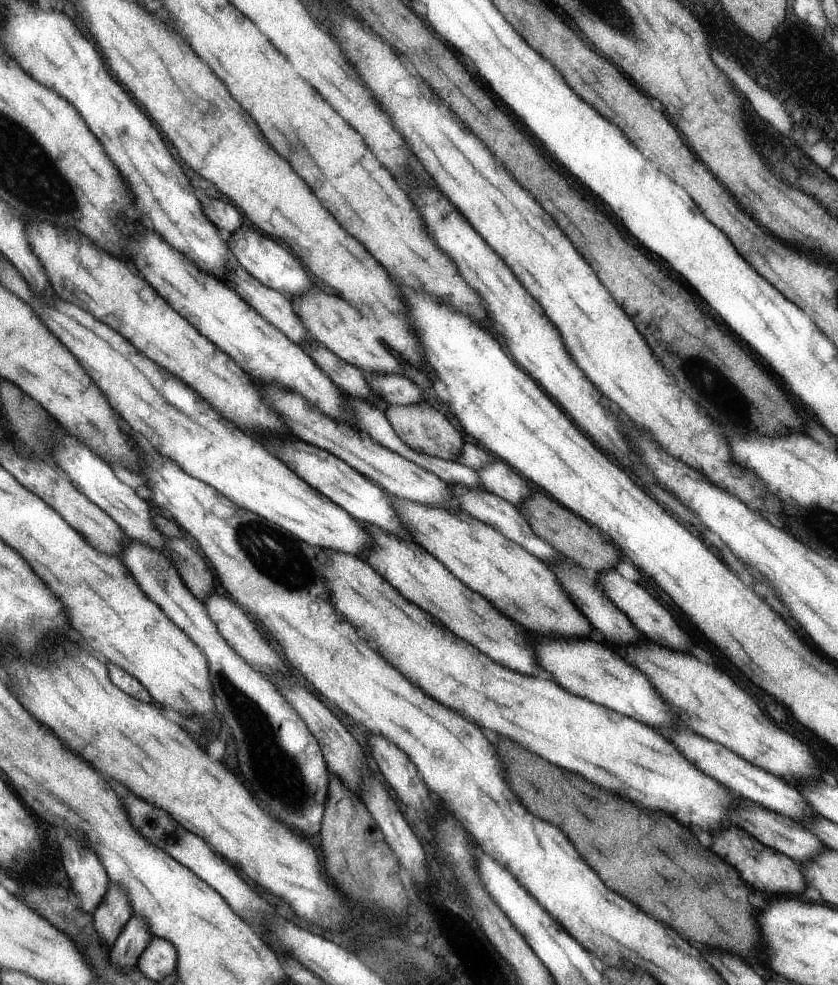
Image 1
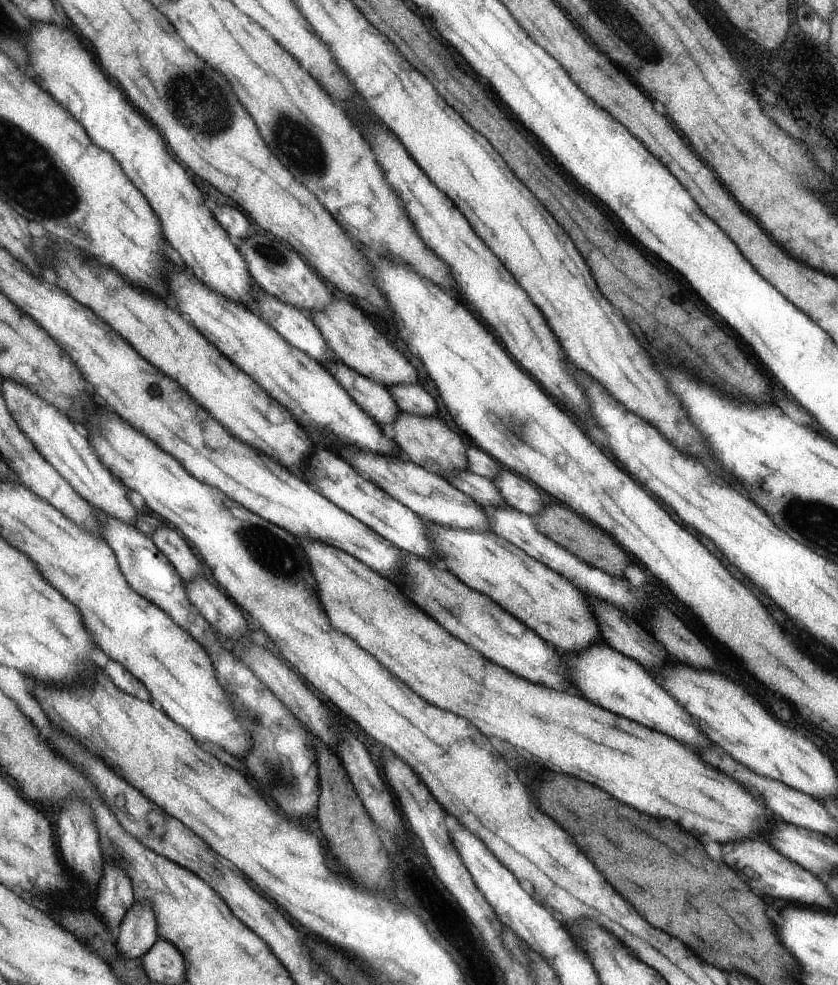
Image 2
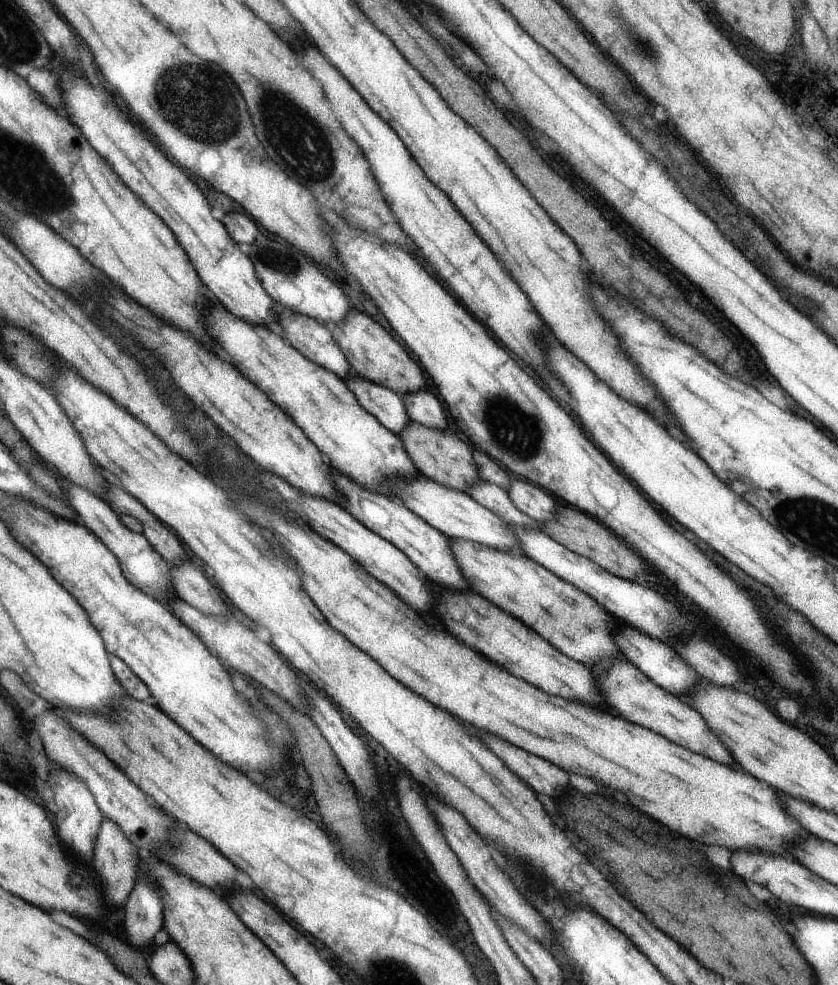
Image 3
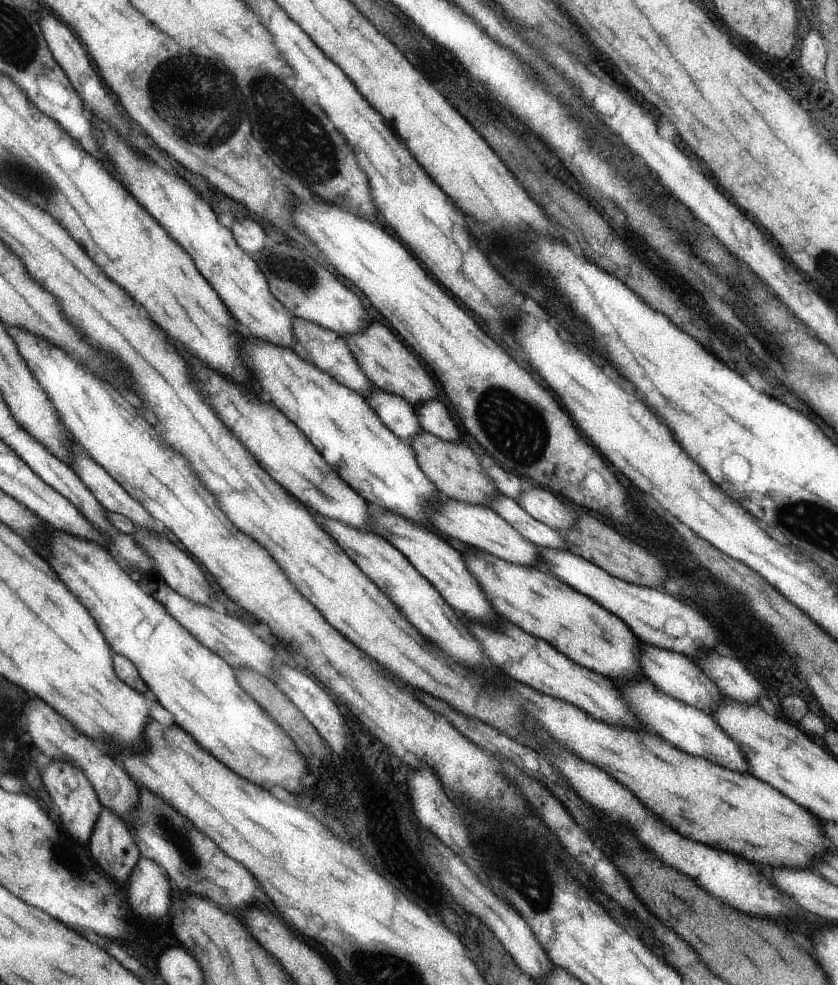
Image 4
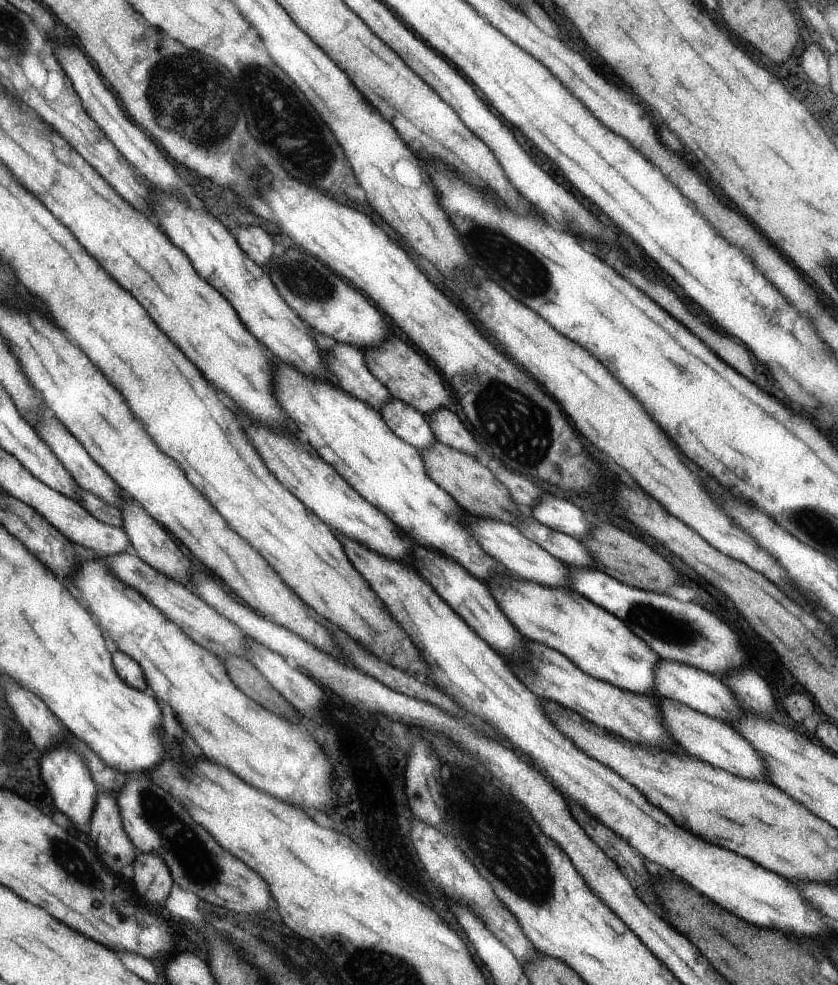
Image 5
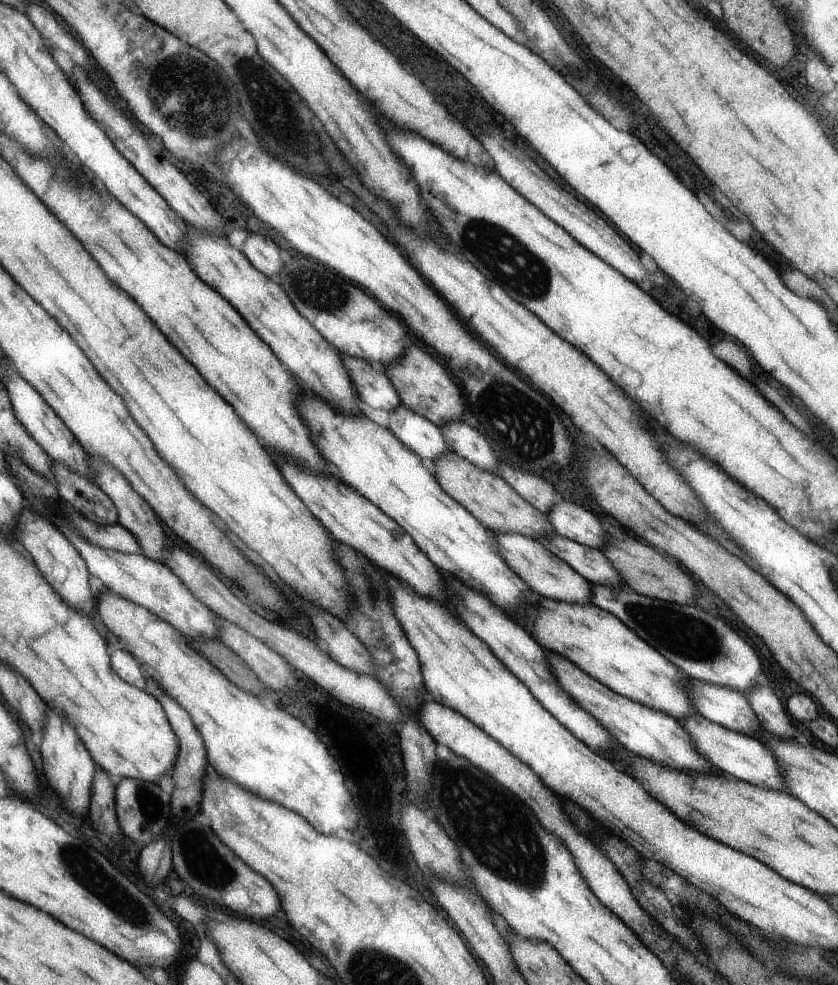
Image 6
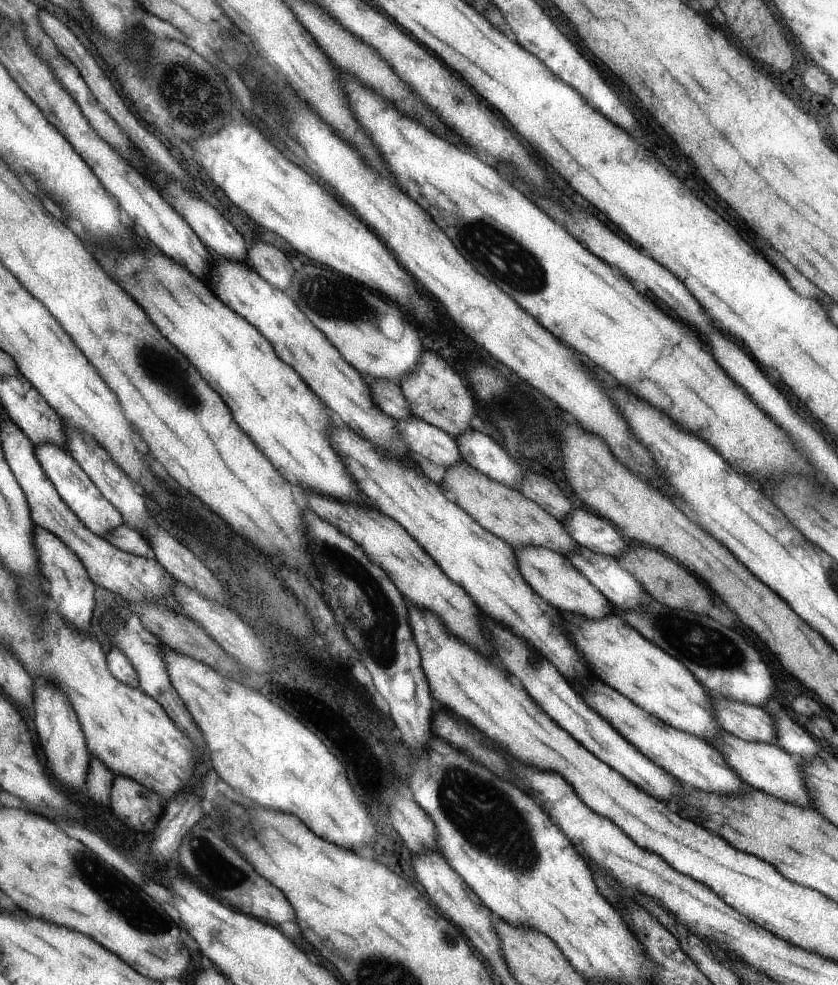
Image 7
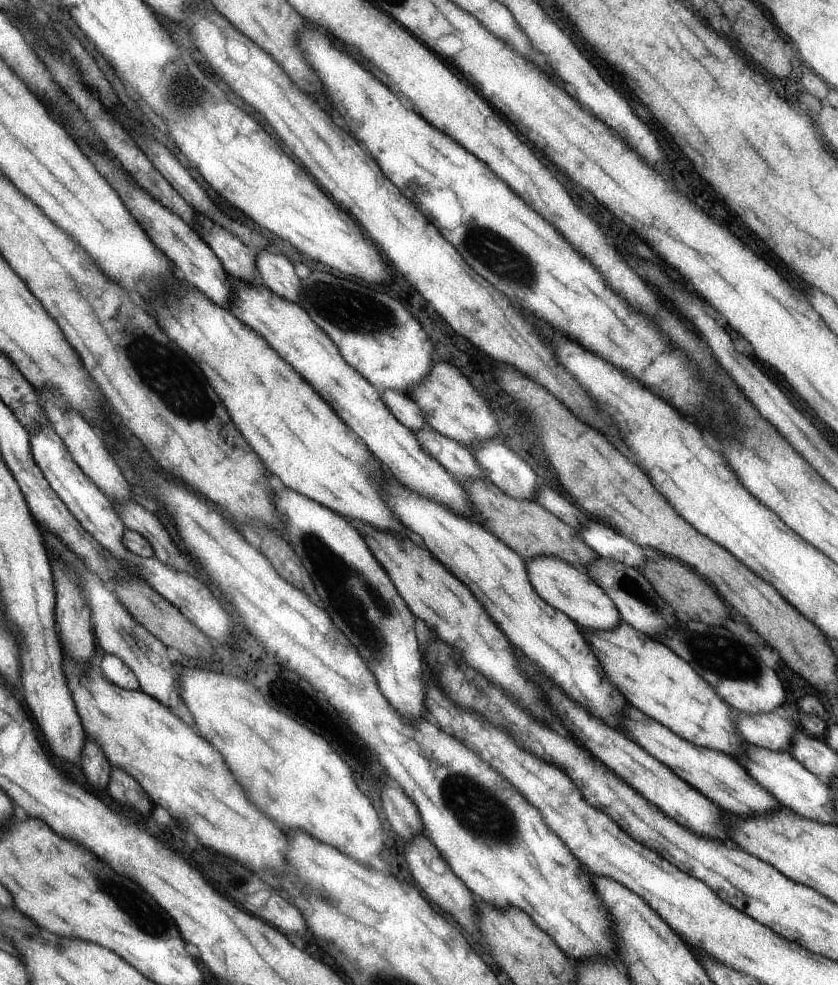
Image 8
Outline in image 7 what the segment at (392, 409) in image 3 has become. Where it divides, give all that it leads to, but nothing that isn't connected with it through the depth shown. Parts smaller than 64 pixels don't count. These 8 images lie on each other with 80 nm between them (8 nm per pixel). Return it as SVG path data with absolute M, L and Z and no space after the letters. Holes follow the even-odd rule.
M414 415L404 420L394 420L397 422L399 433L412 453L421 454L424 458L429 458L446 469L464 461L455 438L447 432Z

